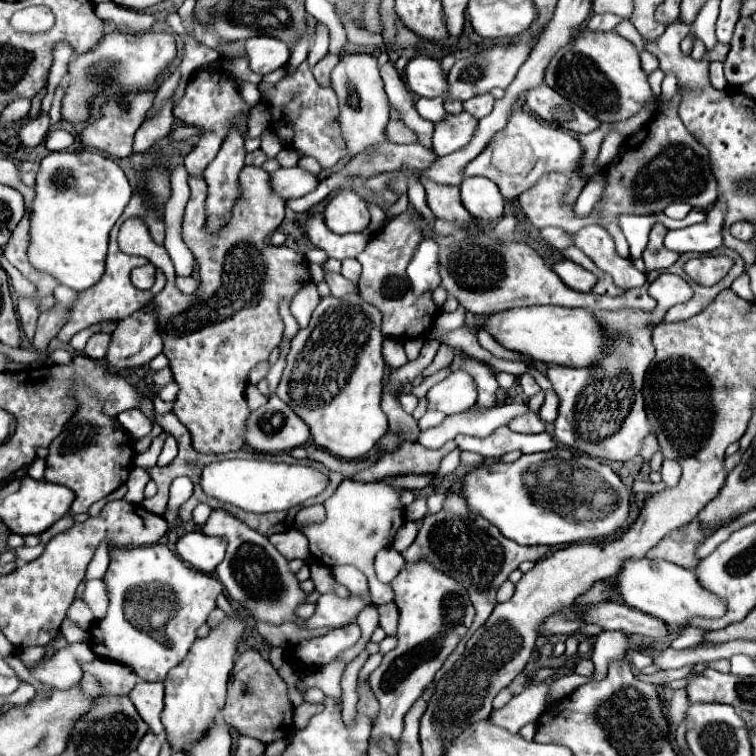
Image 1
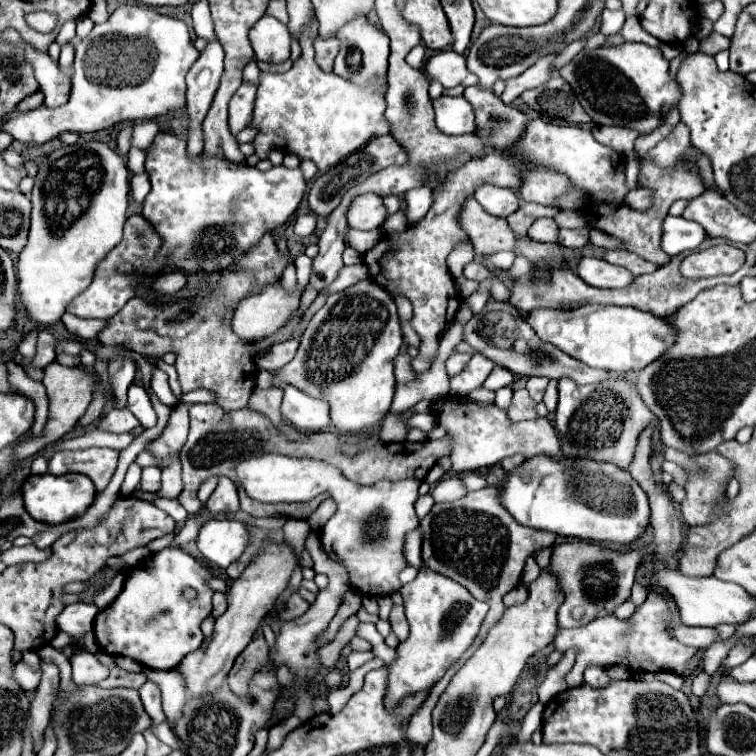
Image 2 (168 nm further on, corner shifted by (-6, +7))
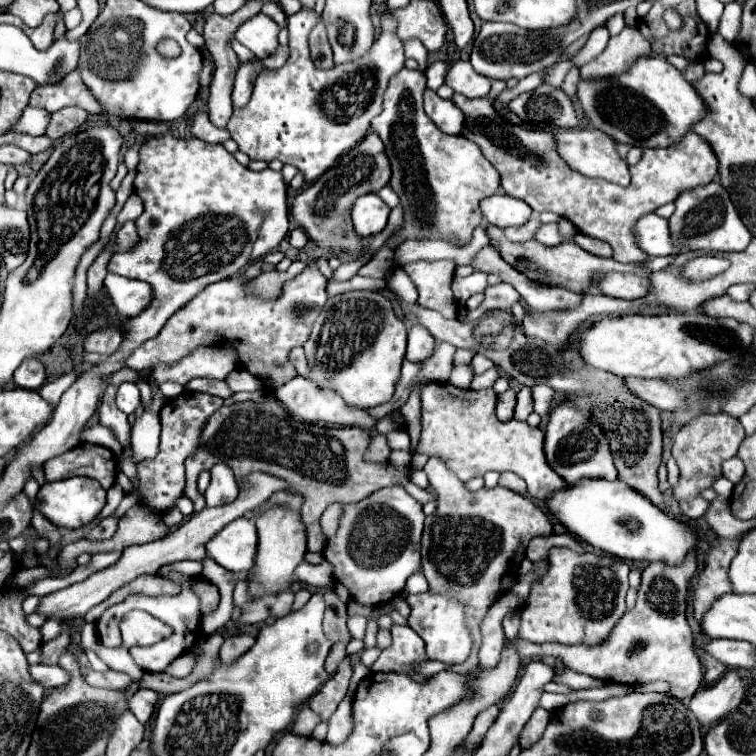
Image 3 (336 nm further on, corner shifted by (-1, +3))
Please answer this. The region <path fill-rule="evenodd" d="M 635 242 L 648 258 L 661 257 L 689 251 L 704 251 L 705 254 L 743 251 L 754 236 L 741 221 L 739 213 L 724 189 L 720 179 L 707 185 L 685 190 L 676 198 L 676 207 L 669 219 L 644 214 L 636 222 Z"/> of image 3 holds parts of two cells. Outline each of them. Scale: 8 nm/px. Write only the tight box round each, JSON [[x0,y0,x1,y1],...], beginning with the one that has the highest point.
[[668,179,754,254],[633,213,680,258]]

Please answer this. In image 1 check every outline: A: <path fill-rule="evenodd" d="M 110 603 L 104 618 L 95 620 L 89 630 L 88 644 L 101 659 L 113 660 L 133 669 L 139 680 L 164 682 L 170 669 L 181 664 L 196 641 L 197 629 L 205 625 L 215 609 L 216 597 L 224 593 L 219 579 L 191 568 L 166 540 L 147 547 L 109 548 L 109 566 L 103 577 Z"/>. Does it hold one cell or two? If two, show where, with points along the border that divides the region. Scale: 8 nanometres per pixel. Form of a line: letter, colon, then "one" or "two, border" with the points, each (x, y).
A: one

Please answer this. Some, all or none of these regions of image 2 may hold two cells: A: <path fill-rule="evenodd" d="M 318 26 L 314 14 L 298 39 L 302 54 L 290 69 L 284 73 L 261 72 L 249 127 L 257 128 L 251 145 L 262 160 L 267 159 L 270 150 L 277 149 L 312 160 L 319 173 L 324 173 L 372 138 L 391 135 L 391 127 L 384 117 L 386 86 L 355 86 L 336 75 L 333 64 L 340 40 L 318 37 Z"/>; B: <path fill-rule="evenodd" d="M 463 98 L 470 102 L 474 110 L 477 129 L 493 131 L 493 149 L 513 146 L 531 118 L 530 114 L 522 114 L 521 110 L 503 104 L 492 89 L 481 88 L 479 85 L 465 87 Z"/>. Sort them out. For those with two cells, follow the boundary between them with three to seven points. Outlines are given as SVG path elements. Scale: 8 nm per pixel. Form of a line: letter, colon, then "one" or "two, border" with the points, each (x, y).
A: two, border (317, 36), (312, 42), (314, 60), (322, 70), (332, 71)
B: one

